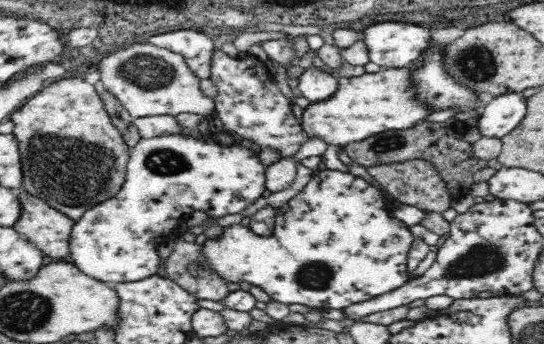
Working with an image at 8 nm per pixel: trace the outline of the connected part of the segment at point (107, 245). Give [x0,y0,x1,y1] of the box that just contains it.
[70,124,266,284]

